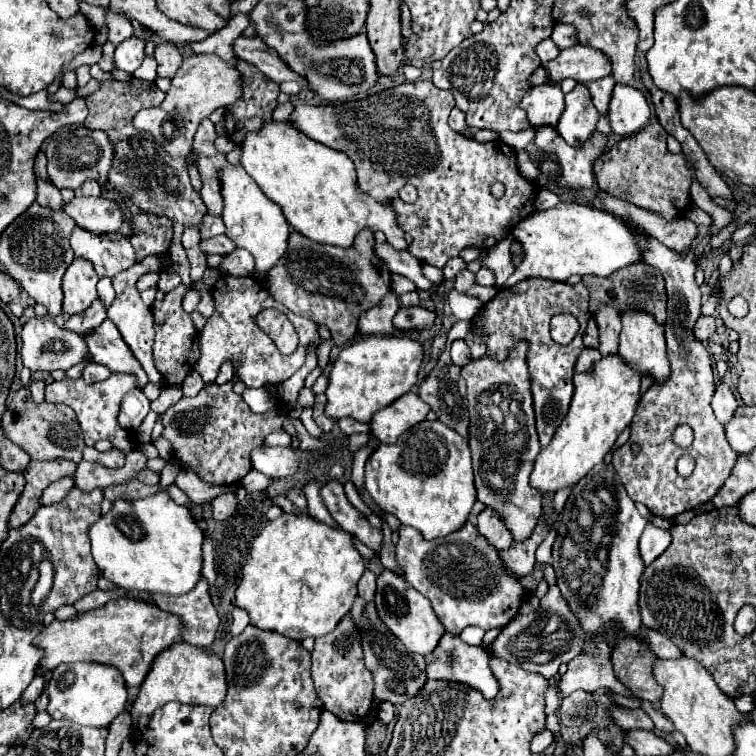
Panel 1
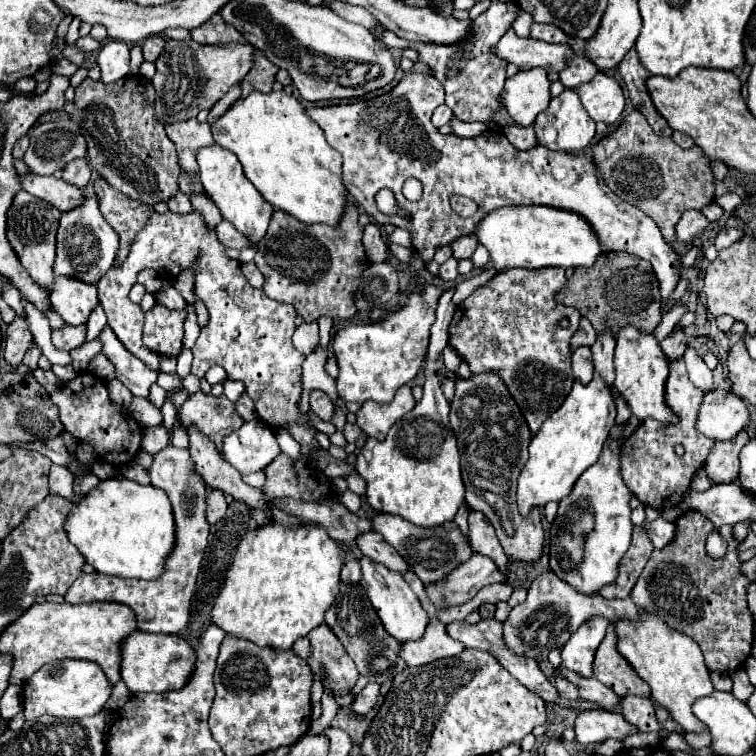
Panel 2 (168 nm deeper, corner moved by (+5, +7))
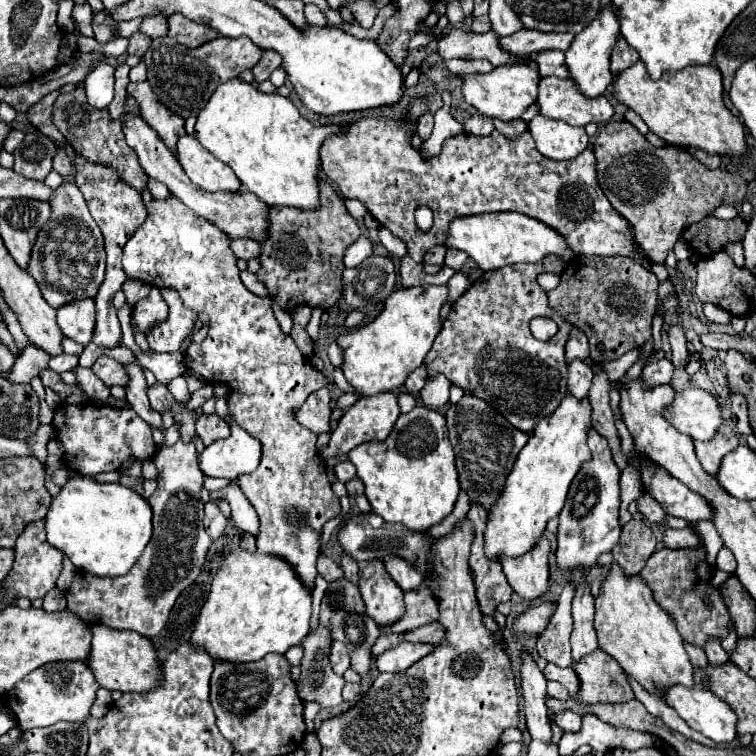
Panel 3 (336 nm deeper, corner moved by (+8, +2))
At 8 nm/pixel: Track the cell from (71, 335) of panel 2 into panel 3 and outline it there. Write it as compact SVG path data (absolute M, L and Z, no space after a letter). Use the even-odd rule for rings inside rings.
M28 345L26 351L20 353L16 367L8 373L8 379L12 379L12 383L30 383L30 379L34 375L38 375L42 369L48 367L50 355L34 345Z

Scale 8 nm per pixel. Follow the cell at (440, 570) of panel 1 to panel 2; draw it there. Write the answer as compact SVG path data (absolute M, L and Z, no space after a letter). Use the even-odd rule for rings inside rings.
M375 514L371 522L373 522L373 530L379 532L383 540L391 544L405 558L405 562L413 568L413 572L421 578L423 584L441 580L445 574L449 574L455 566L469 560L473 554L467 538L459 532L455 522L445 522L433 528L419 528L395 514Z

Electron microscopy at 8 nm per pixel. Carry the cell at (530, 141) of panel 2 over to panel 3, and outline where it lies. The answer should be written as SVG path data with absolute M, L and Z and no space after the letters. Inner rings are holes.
M494 119L494 127L506 137L506 139L518 139L520 135L524 135L528 131L528 125L522 119L514 119L512 123L504 123Z

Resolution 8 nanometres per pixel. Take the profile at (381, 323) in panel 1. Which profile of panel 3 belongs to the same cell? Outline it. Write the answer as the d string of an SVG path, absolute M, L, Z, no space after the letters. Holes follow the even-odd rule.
M374 255L374 257L368 257L364 263L352 267L352 269L346 269L344 277L342 277L342 285L344 285L344 303L350 309L358 309L358 311L364 311L366 315L372 315L372 311L382 309L388 295L392 295L392 291L396 287L396 267L390 257Z

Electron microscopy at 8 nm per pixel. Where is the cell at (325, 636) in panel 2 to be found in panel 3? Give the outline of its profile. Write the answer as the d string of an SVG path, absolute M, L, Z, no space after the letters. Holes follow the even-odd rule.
M332 641L330 647L330 665L338 675L344 675L344 671L350 667L350 655L348 655L348 647L340 641Z

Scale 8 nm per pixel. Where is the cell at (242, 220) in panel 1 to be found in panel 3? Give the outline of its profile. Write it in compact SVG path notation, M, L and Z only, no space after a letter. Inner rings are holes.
M184 135L178 141L178 161L184 167L186 175L204 191L226 191L226 193L238 193L240 181L236 179L234 171L220 163L216 157L212 157L200 143L194 139L194 135Z

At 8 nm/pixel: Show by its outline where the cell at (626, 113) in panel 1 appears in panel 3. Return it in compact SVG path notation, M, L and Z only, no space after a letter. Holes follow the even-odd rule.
M544 77L540 81L538 105L542 115L582 127L588 123L608 123L614 115L614 107L604 95L584 95L580 87L574 83L574 79Z

